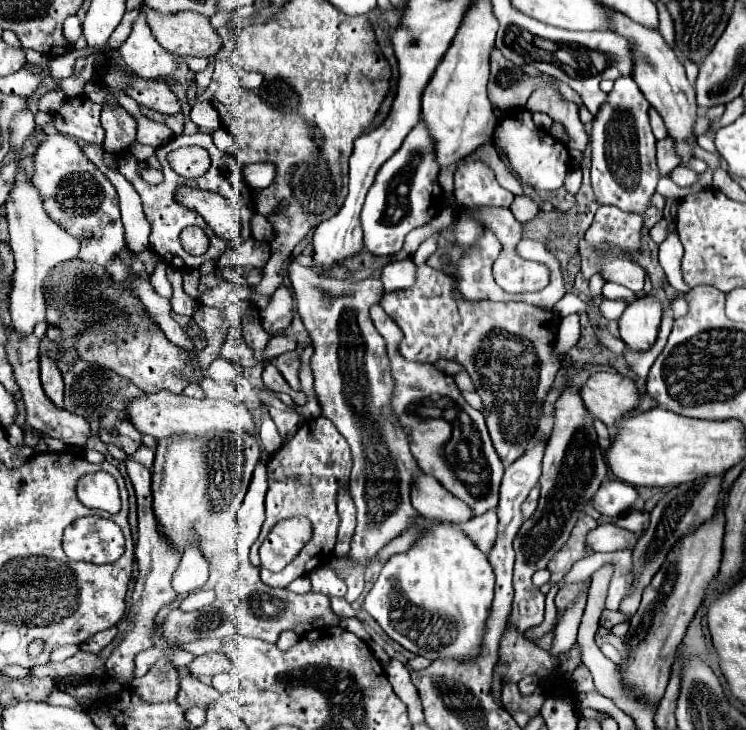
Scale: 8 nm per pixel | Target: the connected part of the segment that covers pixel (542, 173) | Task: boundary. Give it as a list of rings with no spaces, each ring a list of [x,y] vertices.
[[[526,109],[512,111],[508,117],[512,121],[498,123],[496,133],[494,133],[494,145],[506,155],[516,177],[522,183],[534,187],[536,191],[560,189],[564,183],[568,165],[570,165],[570,155],[568,155],[568,149],[564,147],[564,143],[560,143],[554,137],[548,137],[546,131],[540,131],[532,121],[532,113],[528,113]]]

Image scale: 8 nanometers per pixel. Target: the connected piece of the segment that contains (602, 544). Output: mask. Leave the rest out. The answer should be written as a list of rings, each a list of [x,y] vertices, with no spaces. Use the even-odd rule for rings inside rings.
[[[608,523],[592,529],[586,537],[586,543],[594,551],[620,551],[620,549],[630,549],[636,543],[636,539],[638,539],[636,533]]]

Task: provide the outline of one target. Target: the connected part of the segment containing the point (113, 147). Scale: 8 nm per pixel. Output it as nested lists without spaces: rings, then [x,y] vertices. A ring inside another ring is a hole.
[[[104,105],[102,127],[106,131],[104,149],[108,153],[118,153],[118,149],[126,149],[136,141],[136,119],[122,107]]]

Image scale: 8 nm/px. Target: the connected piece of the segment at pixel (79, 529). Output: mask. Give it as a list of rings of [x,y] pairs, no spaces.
[[[88,515],[64,529],[62,547],[72,561],[102,565],[116,561],[124,553],[124,535],[112,519]]]

